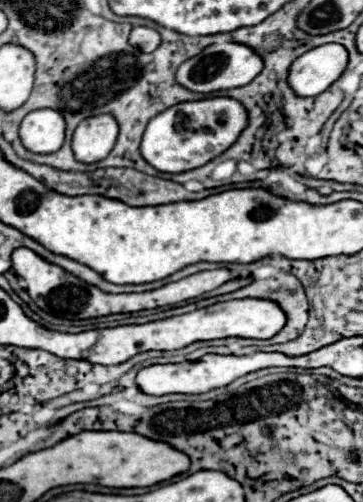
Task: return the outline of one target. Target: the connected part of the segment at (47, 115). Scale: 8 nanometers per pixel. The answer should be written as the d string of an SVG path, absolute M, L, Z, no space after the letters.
M33 110L23 118L19 136L23 146L31 152L57 152L65 140L65 118L61 118L61 112L57 110Z

